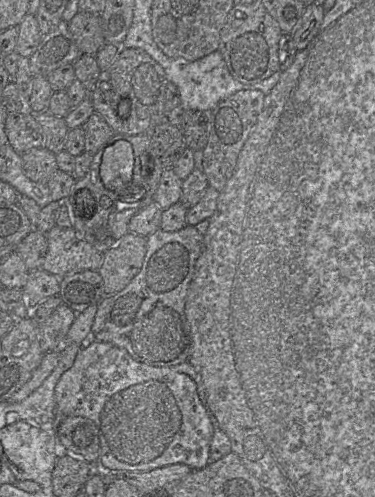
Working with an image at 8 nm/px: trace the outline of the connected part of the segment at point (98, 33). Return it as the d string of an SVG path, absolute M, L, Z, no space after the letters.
M78 12L68 25L82 55L95 55L106 44L99 14Z

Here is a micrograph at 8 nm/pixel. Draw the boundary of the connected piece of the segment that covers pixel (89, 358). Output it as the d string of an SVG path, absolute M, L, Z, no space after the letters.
M89 339L78 352L71 368L65 371L55 387L55 401L58 409L65 416L81 416L92 420L98 428L100 439L100 455L95 471L150 471L171 464L186 464L192 470L200 470L210 462L210 441L214 433L214 426L211 422L207 409L201 402L197 385L188 375L176 372L170 367L152 366L134 360L129 353L113 344Z

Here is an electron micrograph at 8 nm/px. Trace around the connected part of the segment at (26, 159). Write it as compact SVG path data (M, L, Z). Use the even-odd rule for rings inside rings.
M45 147L24 152L22 164L26 176L37 183L48 183L58 170L56 154Z

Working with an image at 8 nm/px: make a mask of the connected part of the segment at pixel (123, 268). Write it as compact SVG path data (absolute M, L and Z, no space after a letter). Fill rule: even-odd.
M127 232L103 253L98 270L103 281L104 296L124 289L140 271L147 251L147 238Z

